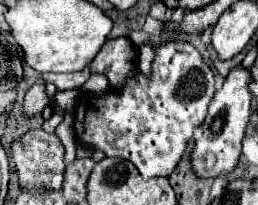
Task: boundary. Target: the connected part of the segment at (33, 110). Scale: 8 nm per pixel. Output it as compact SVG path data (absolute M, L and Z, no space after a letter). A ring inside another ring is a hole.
M34 84L28 92L26 92L26 98L22 102L22 114L26 118L32 118L32 116L38 116L42 114L42 110L48 106L48 96L44 92L44 86L42 84Z

